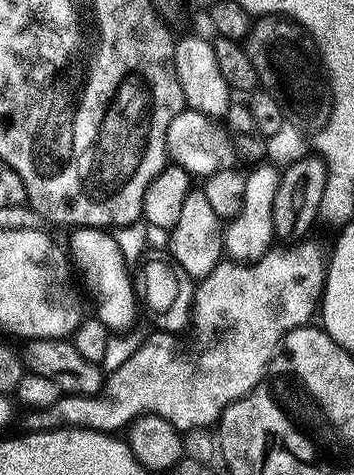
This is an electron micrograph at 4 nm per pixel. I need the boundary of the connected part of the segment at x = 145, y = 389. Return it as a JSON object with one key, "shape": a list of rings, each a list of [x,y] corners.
{"shape":[[[313,239],[271,248],[252,263],[223,259],[215,271],[211,271],[211,275],[196,282],[189,337],[164,331],[154,332],[150,341],[142,340],[135,353],[118,370],[106,376],[100,393],[90,397],[62,395],[58,401],[51,403],[49,409],[28,410],[20,428],[27,433],[45,433],[49,429],[72,427],[116,434],[143,413],[159,415],[182,431],[201,429],[204,425],[216,426],[225,408],[240,397],[246,397],[265,378],[270,363],[285,340],[285,334],[314,320],[321,294],[325,292],[326,268],[326,258],[323,253],[321,257],[321,249]]]}

